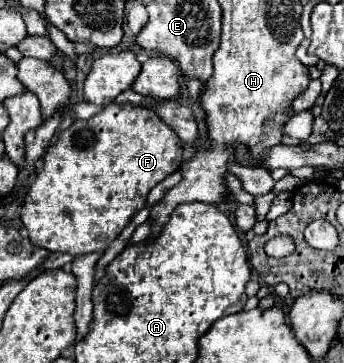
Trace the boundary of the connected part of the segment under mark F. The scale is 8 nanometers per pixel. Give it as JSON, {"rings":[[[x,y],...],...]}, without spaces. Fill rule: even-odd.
{"rings":[[[109,103],[87,121],[75,121],[57,135],[57,141],[43,157],[43,169],[25,195],[21,221],[29,239],[47,251],[69,255],[105,253],[109,243],[121,233],[131,217],[145,205],[147,193],[159,181],[175,173],[183,159],[183,143],[177,133],[155,115],[149,107]]]}

